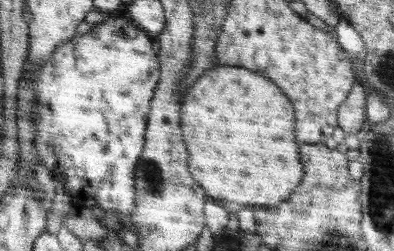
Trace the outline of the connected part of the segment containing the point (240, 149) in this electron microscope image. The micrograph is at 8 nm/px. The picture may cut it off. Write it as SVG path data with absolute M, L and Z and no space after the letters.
M223 66L213 68L197 86L193 94L181 105L181 130L185 130L185 142L189 142L189 166L197 174L197 182L209 190L209 196L220 201L228 212L236 212L245 206L275 206L289 198L303 178L304 170L299 158L299 146L295 142L296 110L289 98L267 78L242 67Z

